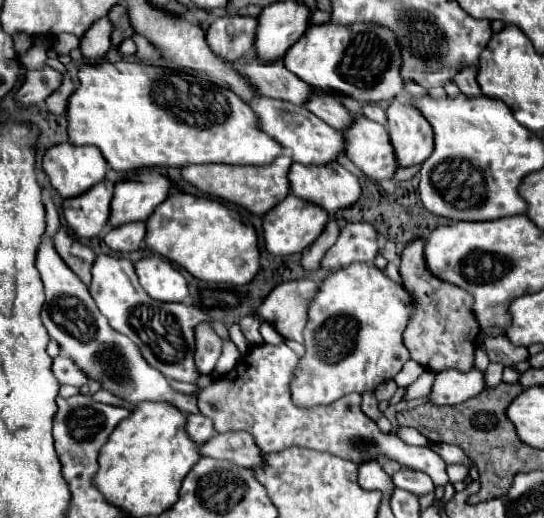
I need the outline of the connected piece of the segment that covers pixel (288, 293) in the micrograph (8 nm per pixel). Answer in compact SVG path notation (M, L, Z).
M297 279L279 283L257 313L271 323L285 339L303 343L303 329L307 325L307 307L317 295L319 285L313 279Z

